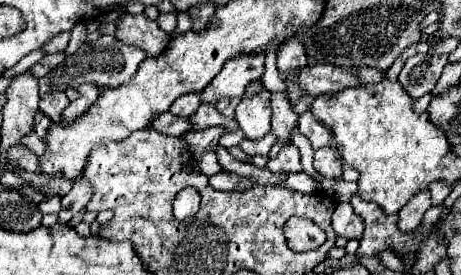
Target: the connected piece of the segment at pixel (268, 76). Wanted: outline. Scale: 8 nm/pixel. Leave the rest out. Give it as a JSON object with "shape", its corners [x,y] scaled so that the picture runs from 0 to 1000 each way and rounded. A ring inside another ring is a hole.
{"shape":[[[592,153],[592,160],[584,160],[584,175],[579,175],[579,196],[575,196],[575,269],[570,269],[570,313],[579,320],[579,327],[605,327],[605,335],[618,335],[618,320],[614,320],[614,284],[605,276],[605,255],[601,255],[601,233],[597,233],[597,218],[601,218],[601,182],[605,182],[605,167]]]}

